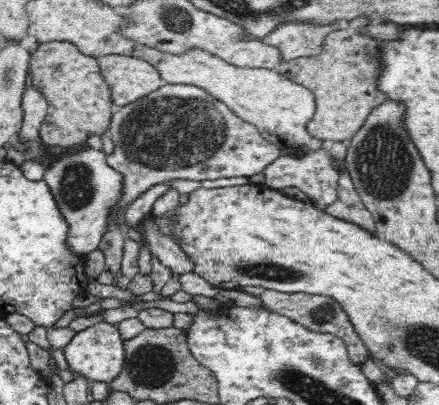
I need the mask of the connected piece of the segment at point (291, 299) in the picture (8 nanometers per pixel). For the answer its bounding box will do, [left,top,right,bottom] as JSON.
[261,289,368,365]

